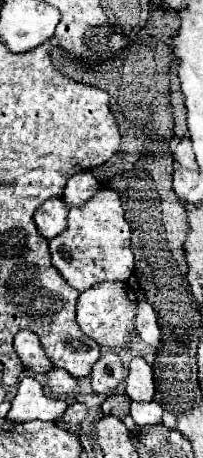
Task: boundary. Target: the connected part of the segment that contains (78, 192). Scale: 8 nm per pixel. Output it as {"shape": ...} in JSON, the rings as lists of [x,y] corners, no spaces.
{"shape":[[[78,172],[74,174],[66,188],[64,188],[64,202],[68,206],[82,206],[88,202],[88,198],[92,198],[98,190],[100,190],[100,182],[90,174],[90,172]]]}

